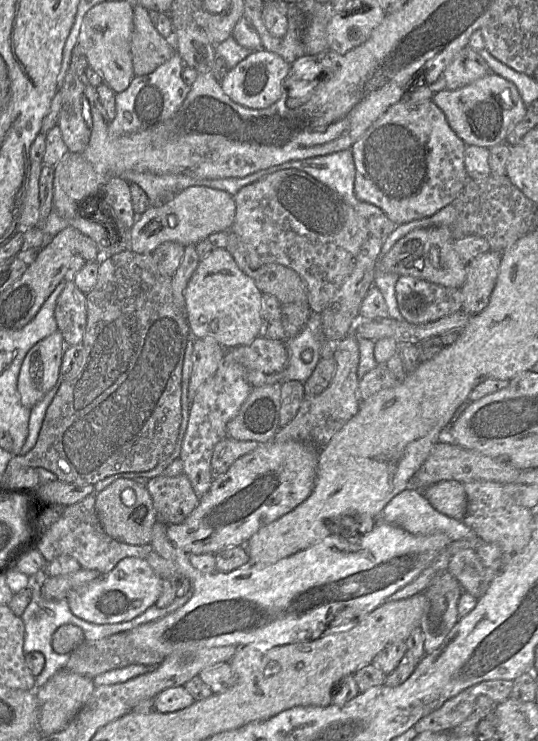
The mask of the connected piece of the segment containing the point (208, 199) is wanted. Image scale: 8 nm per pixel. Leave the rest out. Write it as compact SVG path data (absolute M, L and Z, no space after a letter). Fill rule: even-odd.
M191 186L159 204L152 204L137 217L130 229L130 250L152 254L164 242L177 242L185 247L196 245L213 233L228 232L235 211L235 199L229 193L206 186Z

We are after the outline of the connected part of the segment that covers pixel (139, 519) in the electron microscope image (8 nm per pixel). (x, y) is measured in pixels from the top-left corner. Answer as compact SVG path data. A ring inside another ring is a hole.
M119 478L96 493L95 508L104 531L113 539L130 545L145 545L151 542L157 517L146 486L132 479Z

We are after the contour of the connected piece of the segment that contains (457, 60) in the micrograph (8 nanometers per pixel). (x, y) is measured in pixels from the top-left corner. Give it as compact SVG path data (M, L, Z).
M470 46L463 48L444 69L446 88L455 90L491 72L487 62Z

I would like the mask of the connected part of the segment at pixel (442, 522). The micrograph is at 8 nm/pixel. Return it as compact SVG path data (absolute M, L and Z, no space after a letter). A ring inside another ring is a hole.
M408 487L393 497L381 512L382 520L417 535L442 533L452 541L477 538L462 520L437 511L424 497L422 490Z

